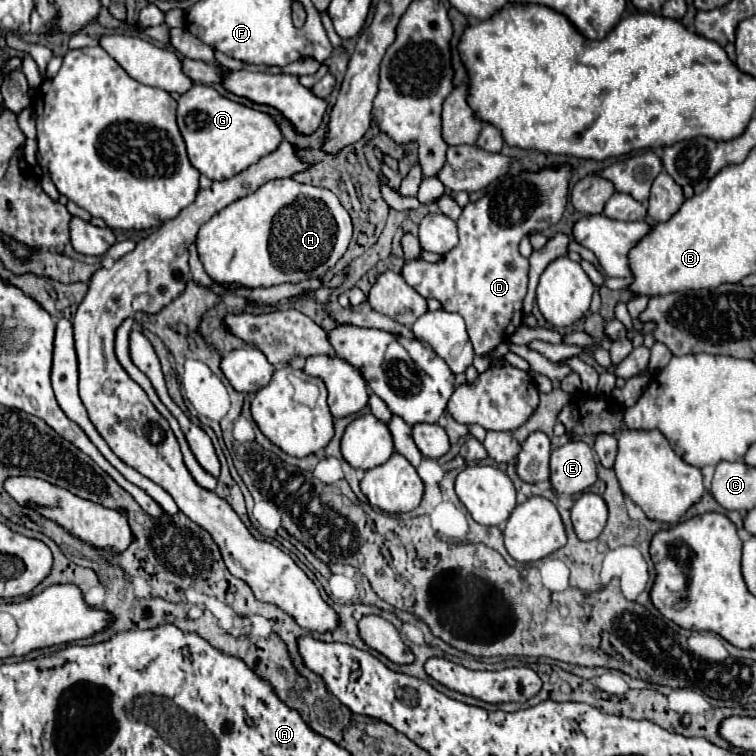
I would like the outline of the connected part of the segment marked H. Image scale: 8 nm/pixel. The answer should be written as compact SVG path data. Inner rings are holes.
M290 178L270 180L256 192L240 198L220 210L198 232L198 256L208 276L216 282L240 284L246 288L270 288L282 282L304 282L310 278L324 278L324 274L344 256L352 238L352 222L346 208L338 202L336 194L326 188L300 184Z

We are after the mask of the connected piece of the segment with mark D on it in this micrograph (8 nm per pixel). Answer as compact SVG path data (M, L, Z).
M568 166L544 168L540 172L522 172L518 176L504 176L494 186L490 186L480 200L470 202L462 210L458 218L460 244L444 256L442 264L430 264L426 260L406 262L402 278L424 298L436 298L444 310L456 312L466 320L466 328L478 356L492 356L494 348L500 342L508 340L522 324L522 300L528 288L528 260L520 256L518 244L524 236L554 226L562 218L568 200L568 182Z

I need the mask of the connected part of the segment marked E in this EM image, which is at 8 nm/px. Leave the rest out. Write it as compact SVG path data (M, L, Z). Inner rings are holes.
M572 440L552 452L550 482L556 492L582 494L596 482L596 460L586 442Z

